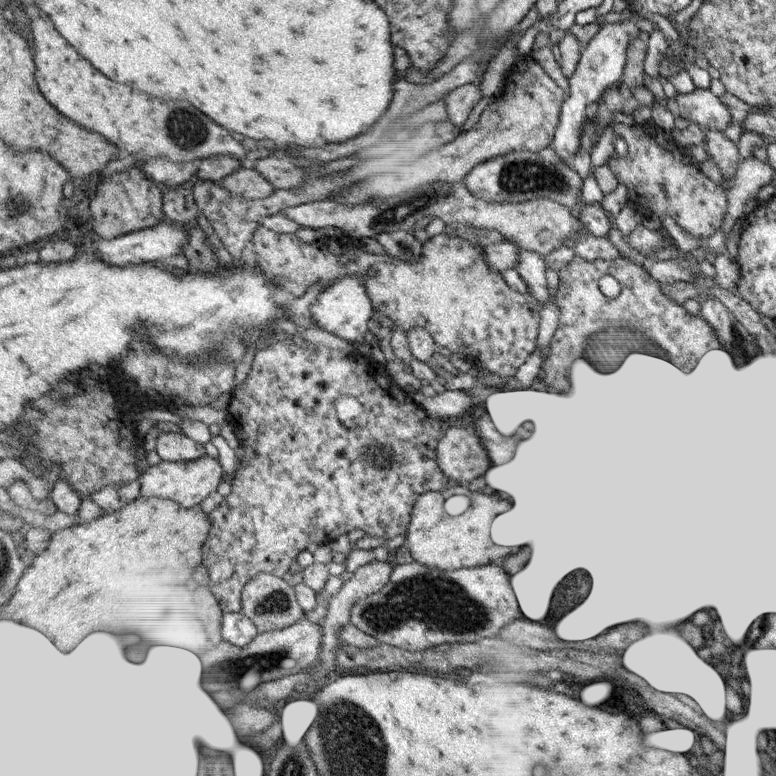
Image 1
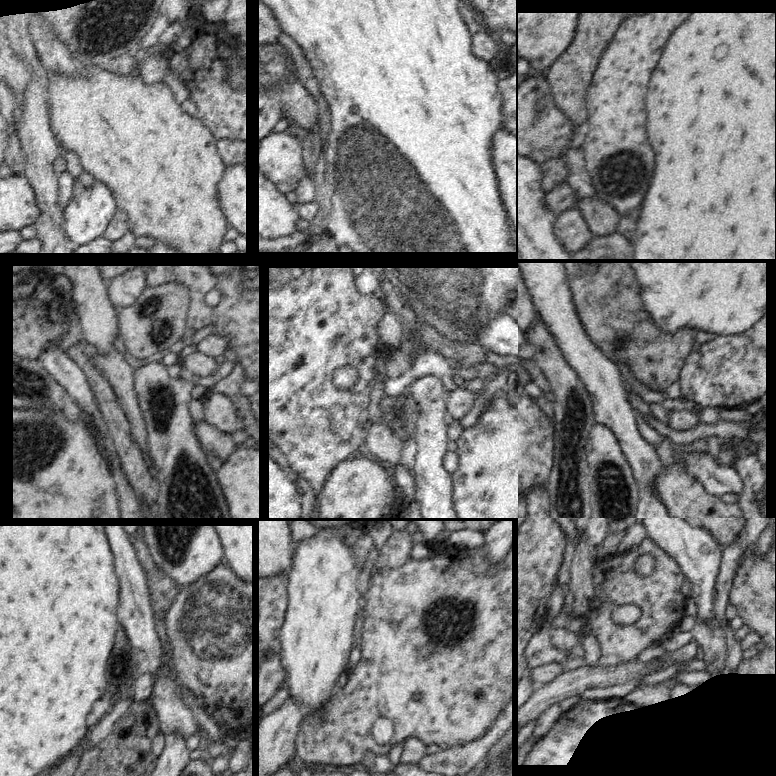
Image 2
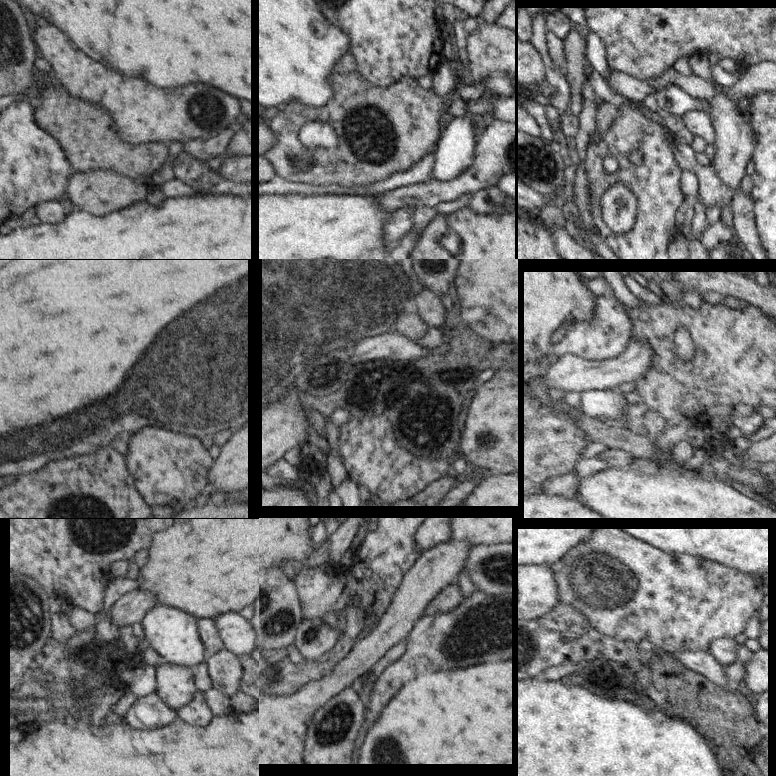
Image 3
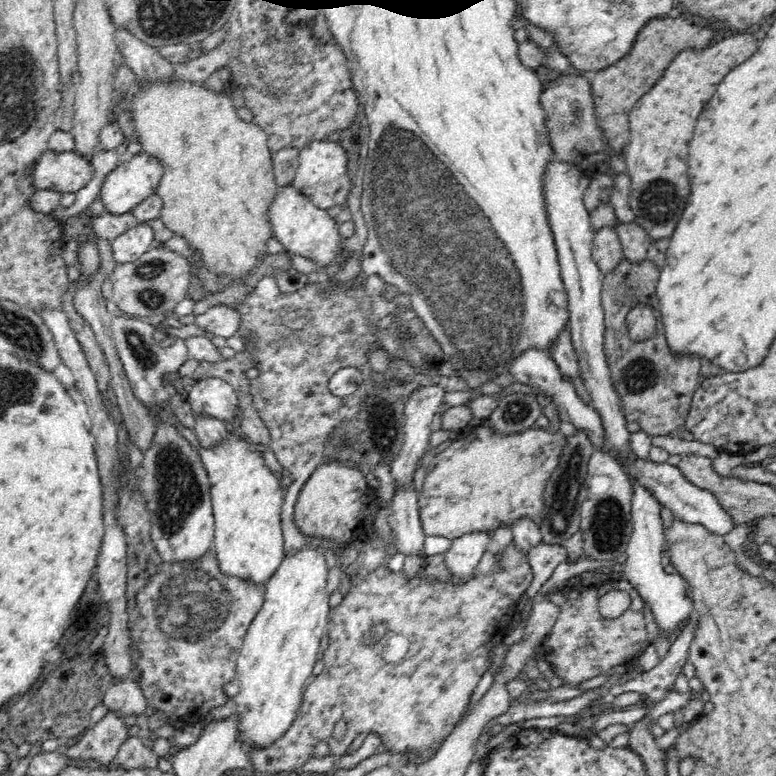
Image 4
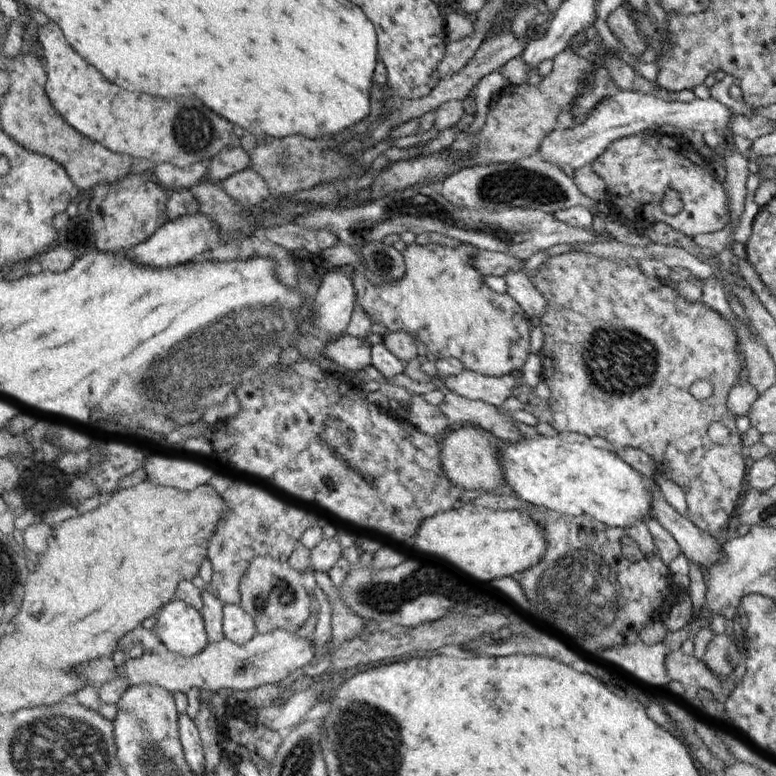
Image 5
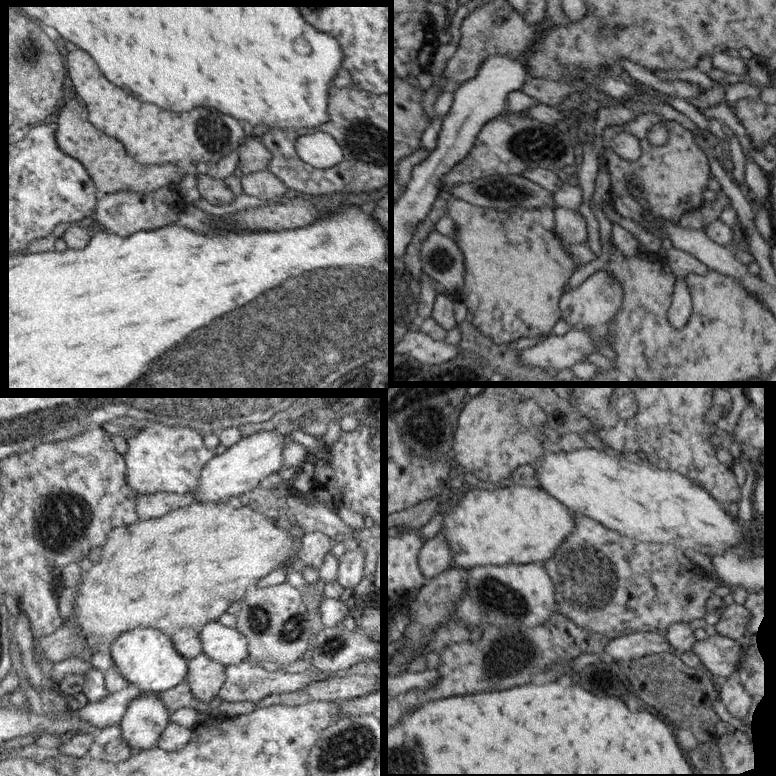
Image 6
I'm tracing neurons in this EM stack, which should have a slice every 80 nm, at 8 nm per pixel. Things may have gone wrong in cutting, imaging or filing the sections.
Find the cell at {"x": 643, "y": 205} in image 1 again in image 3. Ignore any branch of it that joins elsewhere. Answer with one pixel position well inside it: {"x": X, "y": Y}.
{"x": 656, "y": 183}

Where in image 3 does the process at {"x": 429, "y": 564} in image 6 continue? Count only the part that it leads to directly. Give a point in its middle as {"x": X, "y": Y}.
{"x": 437, "y": 529}

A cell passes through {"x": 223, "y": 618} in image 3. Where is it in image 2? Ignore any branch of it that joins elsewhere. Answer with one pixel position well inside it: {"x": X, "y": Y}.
{"x": 123, "y": 292}

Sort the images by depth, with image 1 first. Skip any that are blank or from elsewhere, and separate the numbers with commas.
1, 5, 2, 4, 6, 3

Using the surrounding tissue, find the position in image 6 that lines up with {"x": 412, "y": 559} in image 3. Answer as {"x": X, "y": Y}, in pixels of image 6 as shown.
{"x": 431, "y": 577}

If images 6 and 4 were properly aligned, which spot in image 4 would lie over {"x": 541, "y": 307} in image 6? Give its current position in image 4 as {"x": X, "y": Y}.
{"x": 454, "y": 522}

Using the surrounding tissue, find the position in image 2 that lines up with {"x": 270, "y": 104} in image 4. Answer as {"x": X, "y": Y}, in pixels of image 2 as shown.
{"x": 208, "y": 104}

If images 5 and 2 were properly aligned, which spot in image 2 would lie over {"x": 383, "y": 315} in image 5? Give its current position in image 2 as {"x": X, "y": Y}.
{"x": 478, "y": 382}

